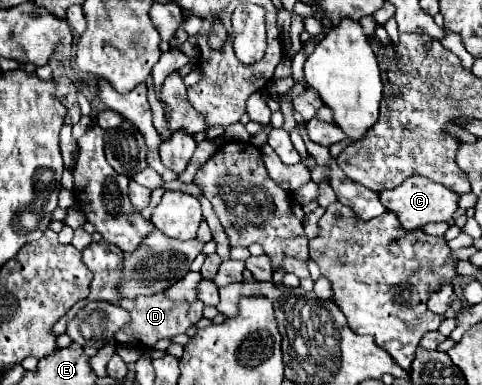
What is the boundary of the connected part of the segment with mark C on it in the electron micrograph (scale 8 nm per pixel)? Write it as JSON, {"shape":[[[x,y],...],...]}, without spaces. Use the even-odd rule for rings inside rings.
{"shape":[[[422,175],[408,177],[392,191],[382,191],[380,201],[388,211],[394,211],[398,215],[398,219],[406,231],[420,229],[426,223],[442,223],[442,221],[446,223],[452,219],[452,215],[458,209],[458,195],[452,189],[442,187],[440,183],[434,183]]]}

